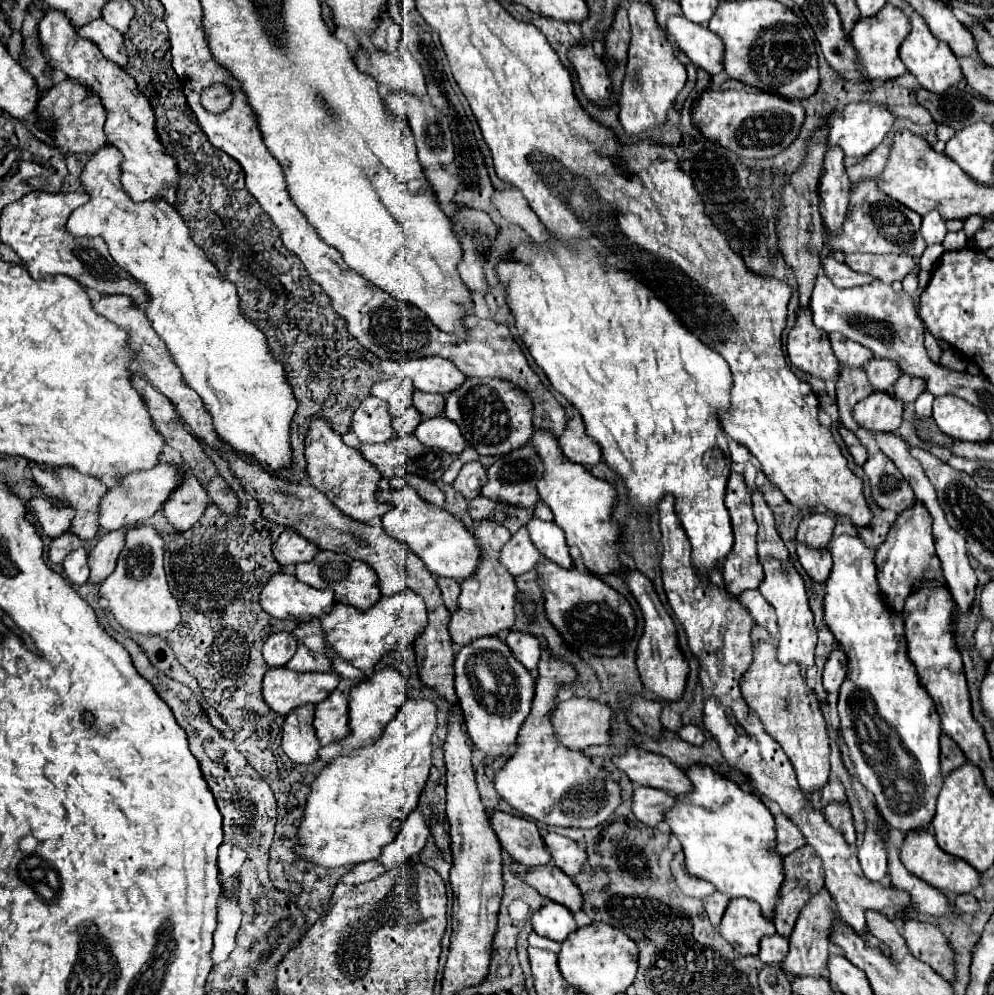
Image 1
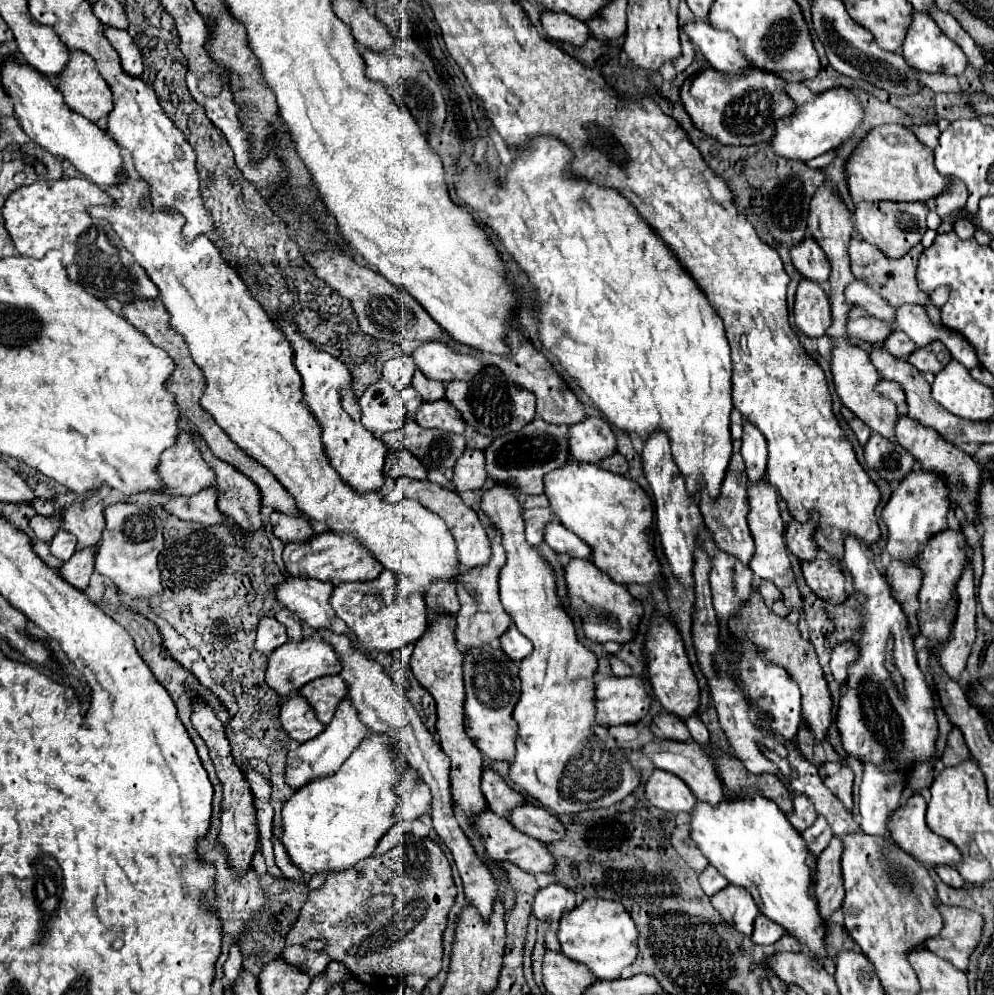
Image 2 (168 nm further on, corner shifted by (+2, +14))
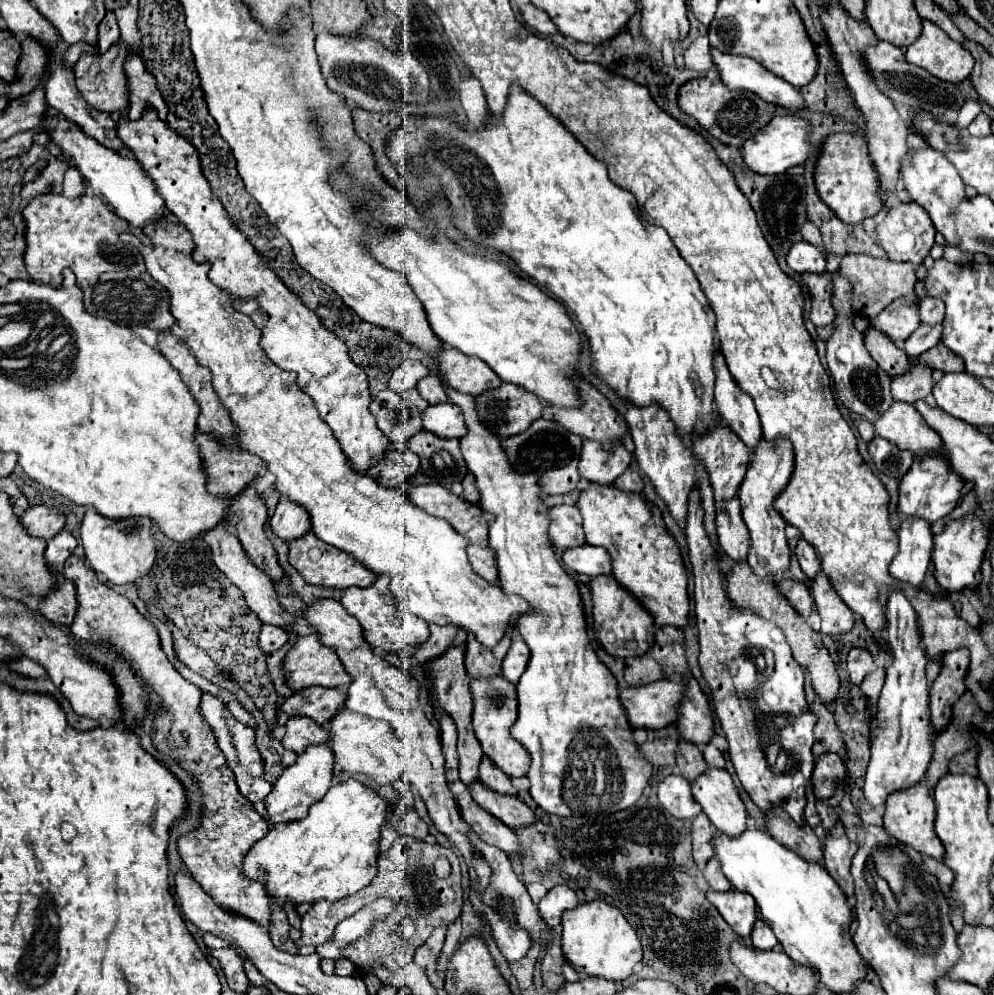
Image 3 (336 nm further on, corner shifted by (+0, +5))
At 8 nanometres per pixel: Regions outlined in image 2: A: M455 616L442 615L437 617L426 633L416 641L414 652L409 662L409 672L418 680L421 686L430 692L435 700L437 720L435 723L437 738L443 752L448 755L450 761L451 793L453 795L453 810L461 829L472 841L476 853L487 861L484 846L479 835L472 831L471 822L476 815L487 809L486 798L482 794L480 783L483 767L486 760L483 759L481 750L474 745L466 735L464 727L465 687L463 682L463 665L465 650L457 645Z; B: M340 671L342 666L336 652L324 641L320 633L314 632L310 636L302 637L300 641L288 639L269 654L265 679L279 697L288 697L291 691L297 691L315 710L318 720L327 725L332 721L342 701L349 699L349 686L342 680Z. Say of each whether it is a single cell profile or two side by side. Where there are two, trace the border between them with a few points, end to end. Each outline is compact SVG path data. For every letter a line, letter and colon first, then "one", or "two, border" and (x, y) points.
A: one
B: two, border (338, 675), (331, 674), (315, 677), (297, 691)

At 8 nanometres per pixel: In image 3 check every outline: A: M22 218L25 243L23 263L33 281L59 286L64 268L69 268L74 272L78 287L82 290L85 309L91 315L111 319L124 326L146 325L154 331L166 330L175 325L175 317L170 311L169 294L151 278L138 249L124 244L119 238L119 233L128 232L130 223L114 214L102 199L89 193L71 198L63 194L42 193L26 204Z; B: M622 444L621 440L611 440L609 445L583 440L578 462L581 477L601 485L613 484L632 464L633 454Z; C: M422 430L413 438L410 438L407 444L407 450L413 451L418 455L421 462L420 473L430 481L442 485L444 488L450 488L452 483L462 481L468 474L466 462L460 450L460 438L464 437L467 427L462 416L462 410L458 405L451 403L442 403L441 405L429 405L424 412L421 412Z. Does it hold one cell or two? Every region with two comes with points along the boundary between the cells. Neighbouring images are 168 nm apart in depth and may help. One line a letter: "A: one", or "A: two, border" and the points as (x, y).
A: one
B: one
C: two, border (423, 430), (427, 430), (440, 438), (454, 437), (458, 439)

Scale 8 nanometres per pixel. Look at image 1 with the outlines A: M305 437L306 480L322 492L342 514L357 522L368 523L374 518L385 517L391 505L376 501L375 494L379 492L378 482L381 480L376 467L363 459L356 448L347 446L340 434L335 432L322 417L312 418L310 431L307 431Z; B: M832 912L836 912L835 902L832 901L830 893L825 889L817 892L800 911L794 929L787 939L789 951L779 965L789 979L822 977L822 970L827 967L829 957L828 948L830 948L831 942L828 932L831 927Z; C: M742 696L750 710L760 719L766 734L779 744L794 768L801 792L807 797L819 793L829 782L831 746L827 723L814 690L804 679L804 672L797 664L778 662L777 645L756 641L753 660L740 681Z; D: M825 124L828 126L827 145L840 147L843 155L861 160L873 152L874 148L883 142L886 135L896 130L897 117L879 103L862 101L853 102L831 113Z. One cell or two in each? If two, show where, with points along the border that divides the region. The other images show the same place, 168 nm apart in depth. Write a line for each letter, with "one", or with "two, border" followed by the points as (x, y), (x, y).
A: one
B: one
C: one
D: one

